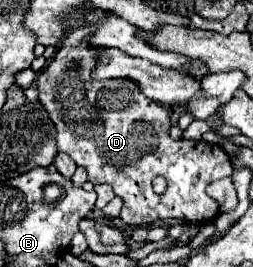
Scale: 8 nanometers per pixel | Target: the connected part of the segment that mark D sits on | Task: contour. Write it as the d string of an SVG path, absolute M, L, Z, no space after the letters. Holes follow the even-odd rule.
M90 27L68 29L66 35L64 35L64 39L62 39L62 43L60 43L60 47L58 47L58 51L54 53L52 61L38 73L38 79L36 79L36 85L38 85L38 91L40 91L40 103L42 103L42 107L48 111L48 115L50 115L50 119L54 121L54 127L56 127L56 143L58 143L58 149L64 151L64 153L68 153L68 155L74 159L74 163L76 163L78 167L84 167L84 169L88 171L88 181L90 181L90 183L94 183L94 185L96 185L96 183L108 183L108 185L114 189L114 193L124 201L124 207L122 207L122 211L120 211L120 219L122 219L126 225L132 225L132 227L150 227L150 225L154 225L154 223L158 223L158 221L164 221L164 219L178 219L178 221L184 221L184 223L190 223L190 225L194 225L194 223L200 225L200 223L214 221L216 215L220 213L220 211L218 211L220 207L218 207L218 201L216 201L216 199L212 199L212 197L206 195L206 187L208 187L212 181L216 181L216 179L222 179L222 177L230 177L230 175L232 175L232 161L230 161L230 157L226 155L226 151L224 151L222 147L210 145L210 143L206 143L206 141L194 141L192 145L191 142L184 141L182 143L183 145L181 145L181 140L175 141L172 139L172 137L168 135L168 131L170 131L170 113L168 113L162 105L158 105L158 103L146 99L146 97L142 95L142 91L138 91L138 87L136 87L132 81L128 81L128 79L94 81L94 79L92 79L94 49L90 49L90 47L88 47L88 41L86 41L90 35L92 35L92 29L90 29ZM158 175L162 175L162 177L168 181L168 189L166 189L164 195L156 195L156 193L152 191L152 179L158 177Z

